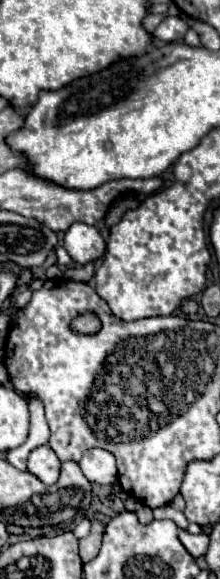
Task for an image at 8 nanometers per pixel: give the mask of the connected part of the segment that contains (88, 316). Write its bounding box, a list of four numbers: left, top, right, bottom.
[71,313,101,335]

